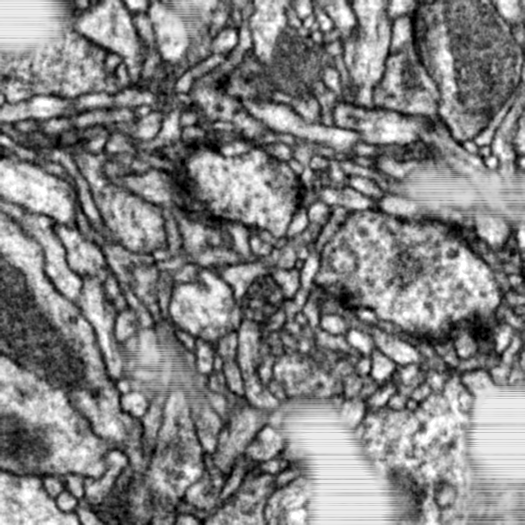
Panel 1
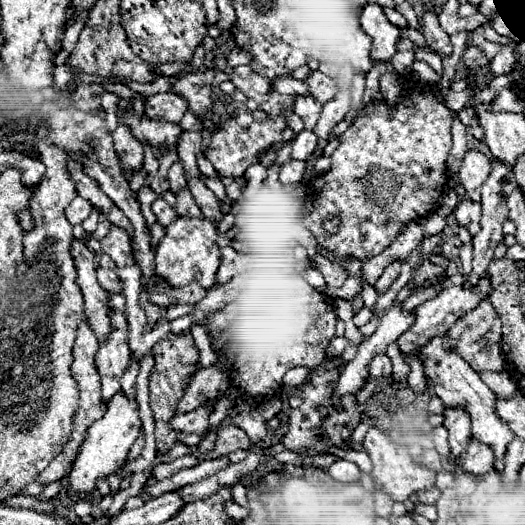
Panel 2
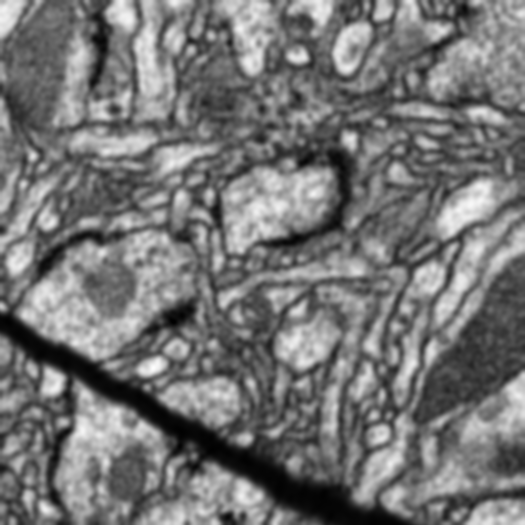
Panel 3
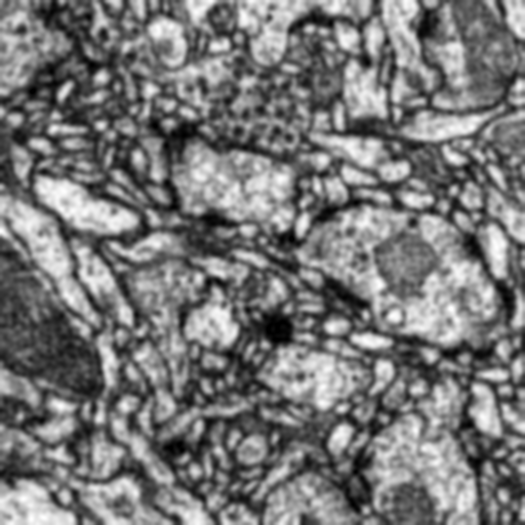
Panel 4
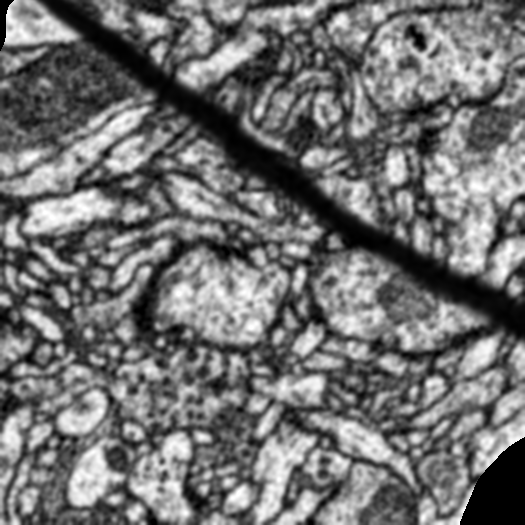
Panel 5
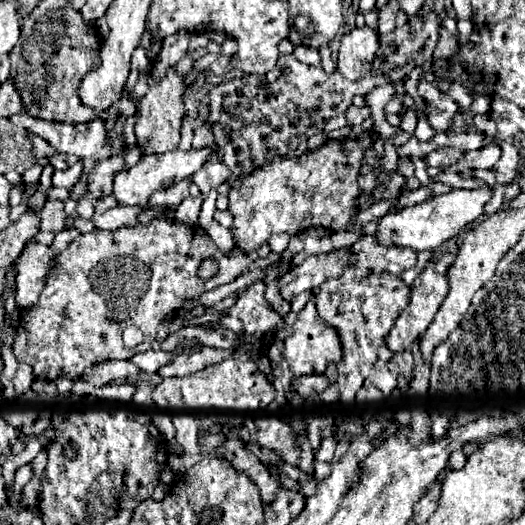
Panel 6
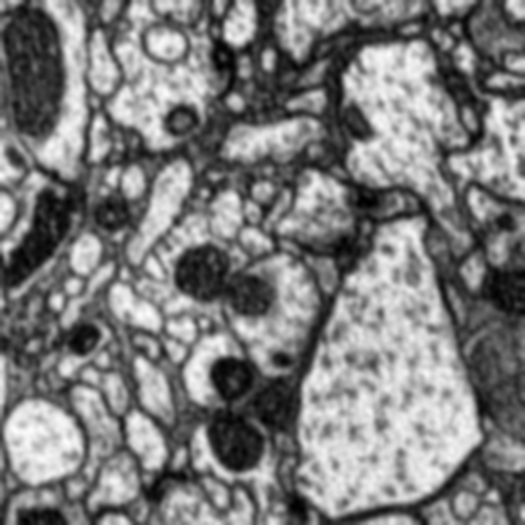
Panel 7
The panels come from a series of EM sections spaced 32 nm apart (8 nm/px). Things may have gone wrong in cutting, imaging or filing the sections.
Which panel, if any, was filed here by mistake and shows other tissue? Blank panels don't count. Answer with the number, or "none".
7

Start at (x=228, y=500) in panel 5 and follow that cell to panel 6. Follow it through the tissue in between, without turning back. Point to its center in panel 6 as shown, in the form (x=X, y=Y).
(x=173, y=48)

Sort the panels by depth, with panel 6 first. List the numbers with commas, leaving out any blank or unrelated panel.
6, 4, 5, 3, 2, 1

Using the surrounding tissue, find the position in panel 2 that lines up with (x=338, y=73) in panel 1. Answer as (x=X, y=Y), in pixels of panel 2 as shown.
(x=425, y=384)

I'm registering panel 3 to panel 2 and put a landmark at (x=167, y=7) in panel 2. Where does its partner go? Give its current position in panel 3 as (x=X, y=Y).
(x=221, y=502)

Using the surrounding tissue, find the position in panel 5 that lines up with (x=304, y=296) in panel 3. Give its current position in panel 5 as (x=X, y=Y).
(x=246, y=190)

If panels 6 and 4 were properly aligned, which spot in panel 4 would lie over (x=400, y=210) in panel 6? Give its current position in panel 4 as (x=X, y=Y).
(x=125, y=201)

